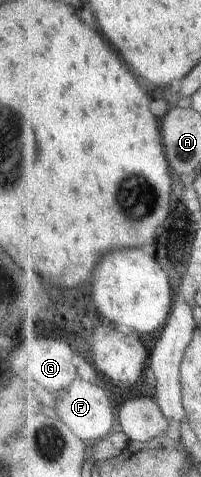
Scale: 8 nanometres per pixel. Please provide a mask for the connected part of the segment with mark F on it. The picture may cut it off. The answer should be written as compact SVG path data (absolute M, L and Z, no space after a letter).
M78 378L68 389L62 389L55 395L48 397L50 402L56 404L57 418L70 427L74 434L84 442L90 444L94 441L108 437L117 428L116 415L112 409L112 403L102 389L102 385L84 381Z

